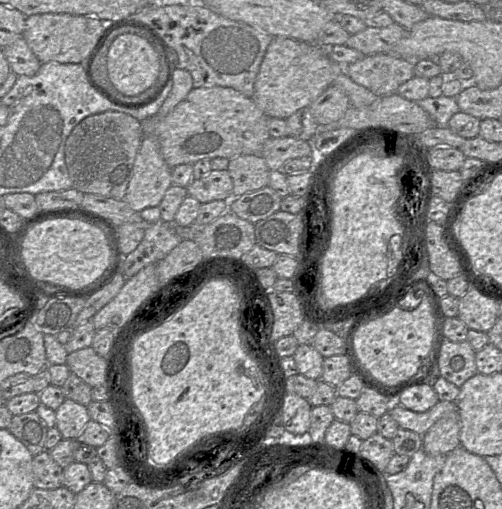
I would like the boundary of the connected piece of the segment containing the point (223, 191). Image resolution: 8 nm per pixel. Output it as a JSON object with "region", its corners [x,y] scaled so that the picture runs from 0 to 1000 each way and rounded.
{"region":[[[420,334],[371,367],[373,381],[400,401],[420,395],[458,395],[464,387],[464,354],[454,334]]]}

